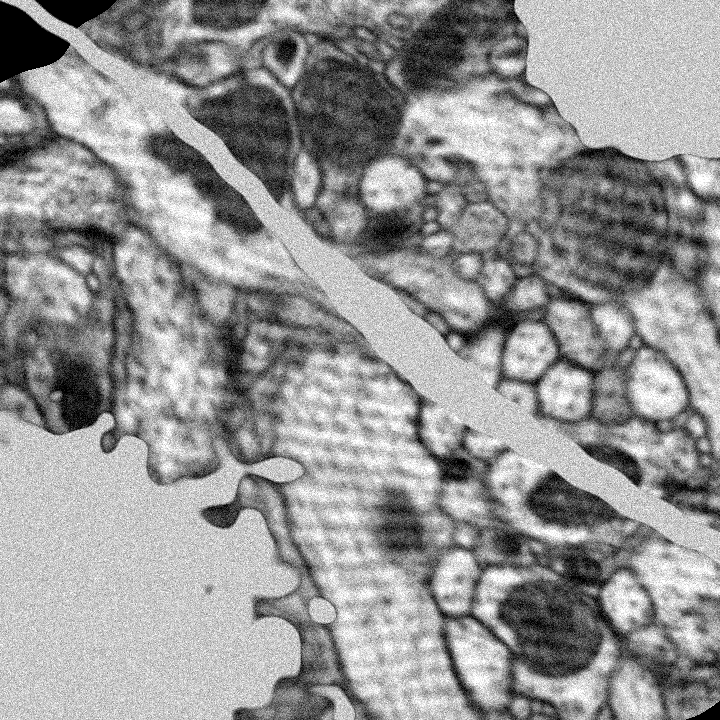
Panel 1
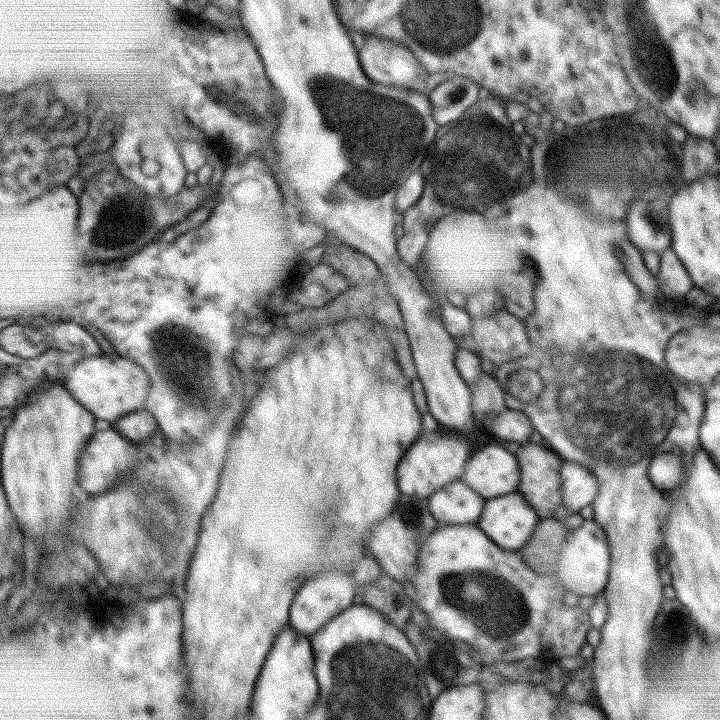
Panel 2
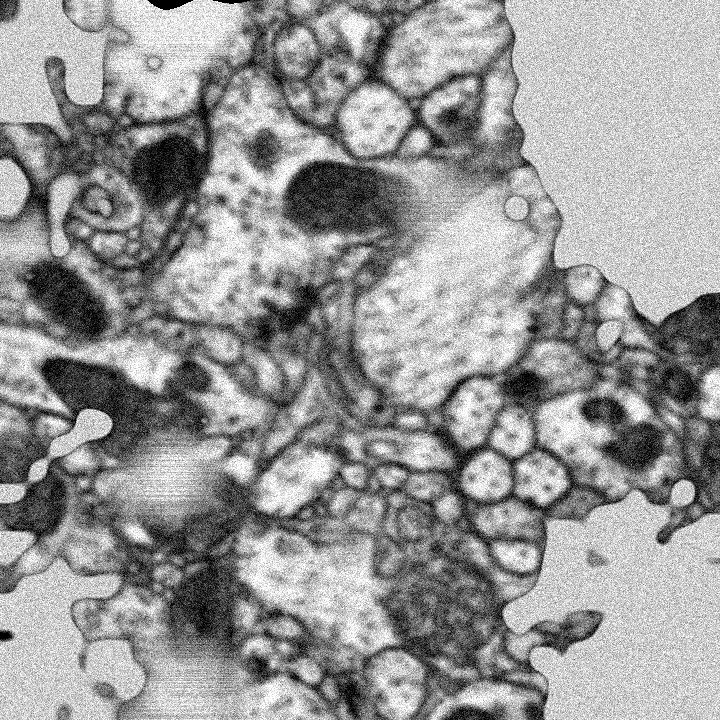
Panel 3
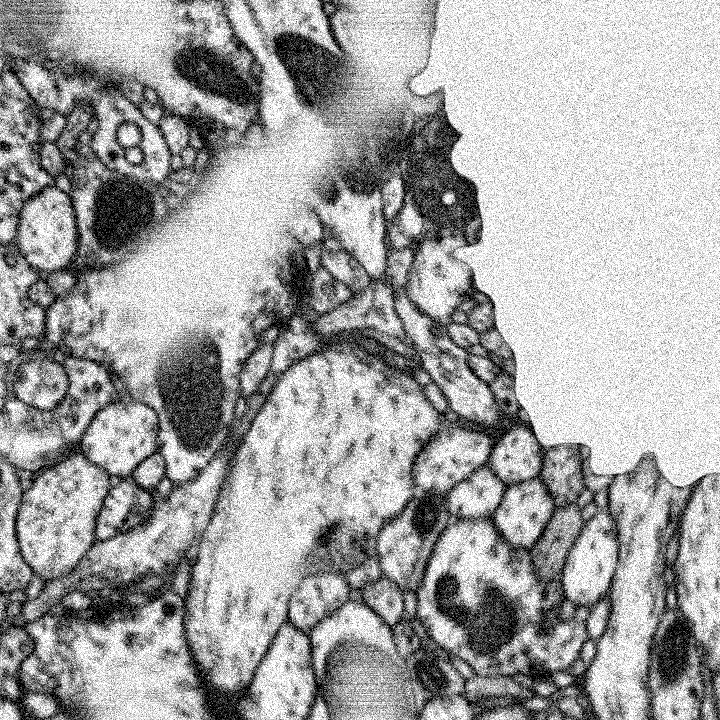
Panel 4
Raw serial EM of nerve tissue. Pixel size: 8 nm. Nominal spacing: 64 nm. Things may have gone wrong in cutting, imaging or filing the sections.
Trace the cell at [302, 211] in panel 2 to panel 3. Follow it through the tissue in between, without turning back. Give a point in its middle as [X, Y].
[222, 347]

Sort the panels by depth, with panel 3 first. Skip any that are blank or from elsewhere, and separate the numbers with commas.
3, 4, 2, 1

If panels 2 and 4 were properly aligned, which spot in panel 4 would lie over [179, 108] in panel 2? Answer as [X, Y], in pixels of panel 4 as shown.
[150, 87]

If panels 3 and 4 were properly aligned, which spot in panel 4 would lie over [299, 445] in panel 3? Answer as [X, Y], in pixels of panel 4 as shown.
[409, 288]

